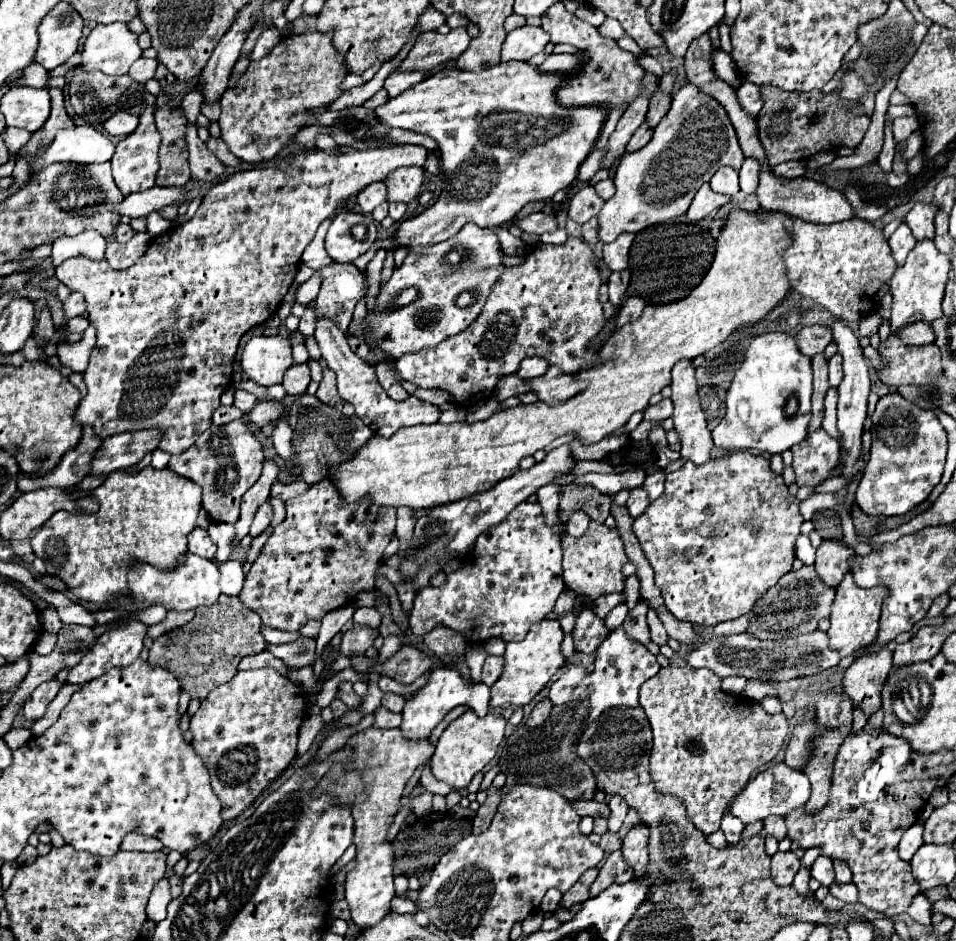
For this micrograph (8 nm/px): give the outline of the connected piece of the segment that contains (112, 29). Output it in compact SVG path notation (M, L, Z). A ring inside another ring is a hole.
M125 22L97 24L83 44L83 70L101 70L105 74L127 74L129 66L141 58L137 34Z

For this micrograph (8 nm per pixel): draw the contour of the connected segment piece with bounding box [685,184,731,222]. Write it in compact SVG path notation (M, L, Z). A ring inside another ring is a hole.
M703 184L699 188L699 192L695 194L693 202L691 202L691 208L687 210L687 220L691 222L699 222L703 218L709 218L715 210L719 210L721 206L729 204L731 202L731 196L723 196L723 194L717 194L709 188L709 184Z

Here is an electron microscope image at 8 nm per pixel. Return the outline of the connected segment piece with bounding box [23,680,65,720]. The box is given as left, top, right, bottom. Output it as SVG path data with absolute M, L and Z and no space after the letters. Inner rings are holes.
M49 680L49 682L43 682L39 688L33 690L33 694L25 700L23 704L23 712L25 712L25 718L29 720L37 720L43 716L47 704L57 696L57 692L61 690L65 682L59 682L59 680Z

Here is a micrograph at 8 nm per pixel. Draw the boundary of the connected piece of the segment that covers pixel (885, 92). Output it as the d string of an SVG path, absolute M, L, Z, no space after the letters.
M893 76L893 80L887 80L885 86L883 86L883 90L877 94L877 98L875 98L875 112L871 116L871 126L869 126L869 130L865 134L865 140L855 148L855 154L848 157L837 157L831 164L816 168L814 173L827 172L827 170L857 168L857 166L873 162L879 156L881 146L883 146L883 138L885 138L885 134L883 134L885 112L889 108L889 96L895 90L897 80L898 76Z

